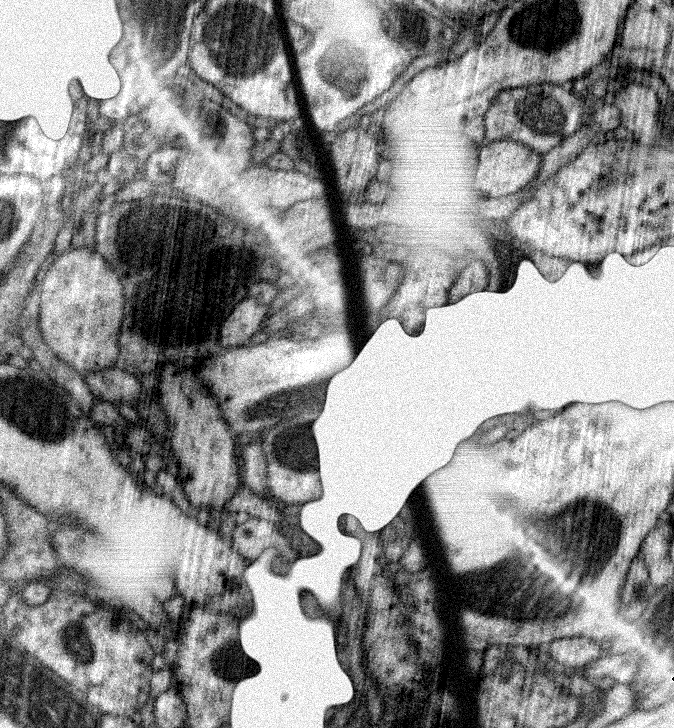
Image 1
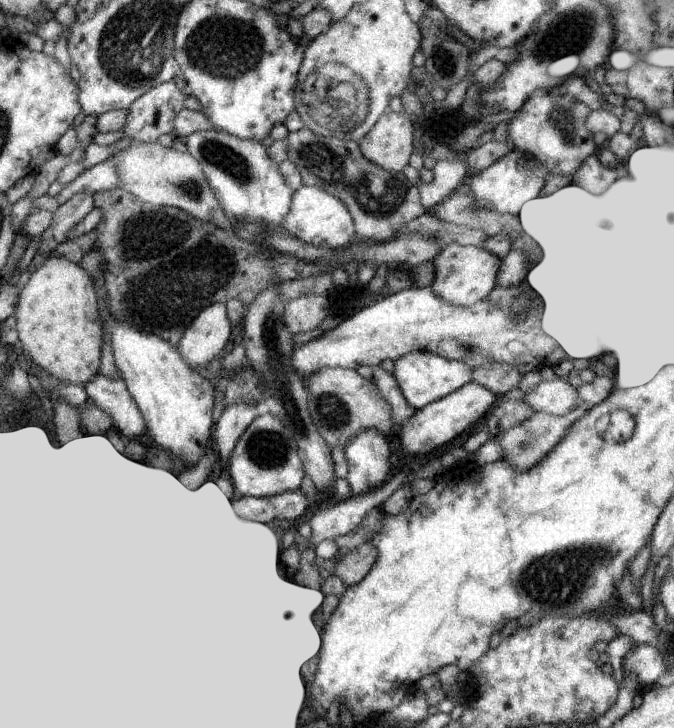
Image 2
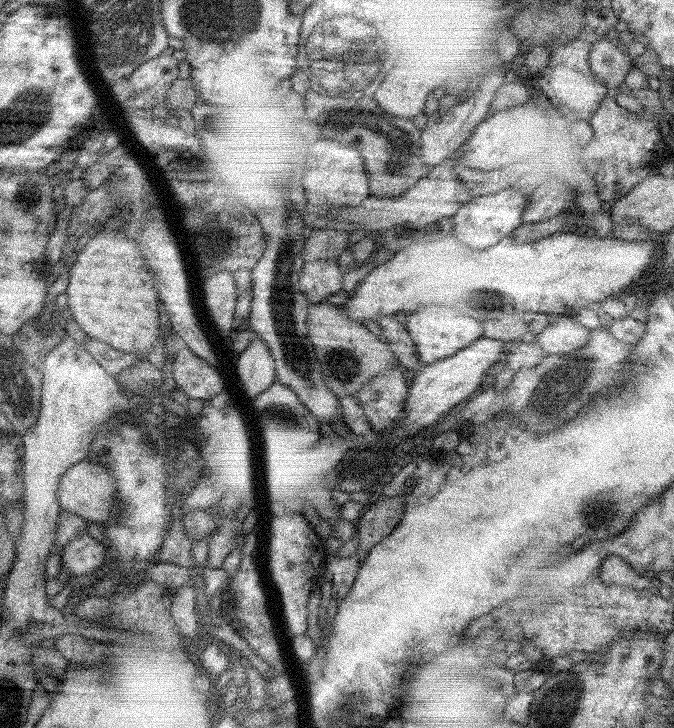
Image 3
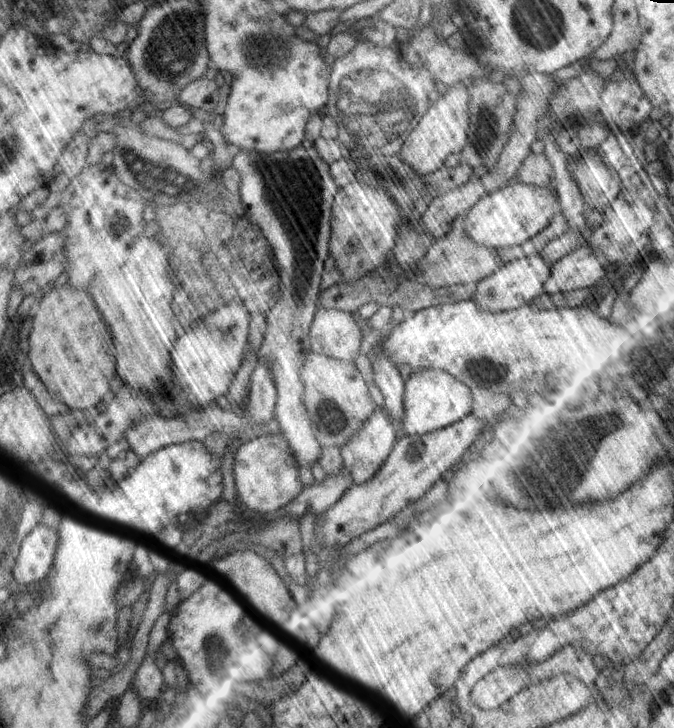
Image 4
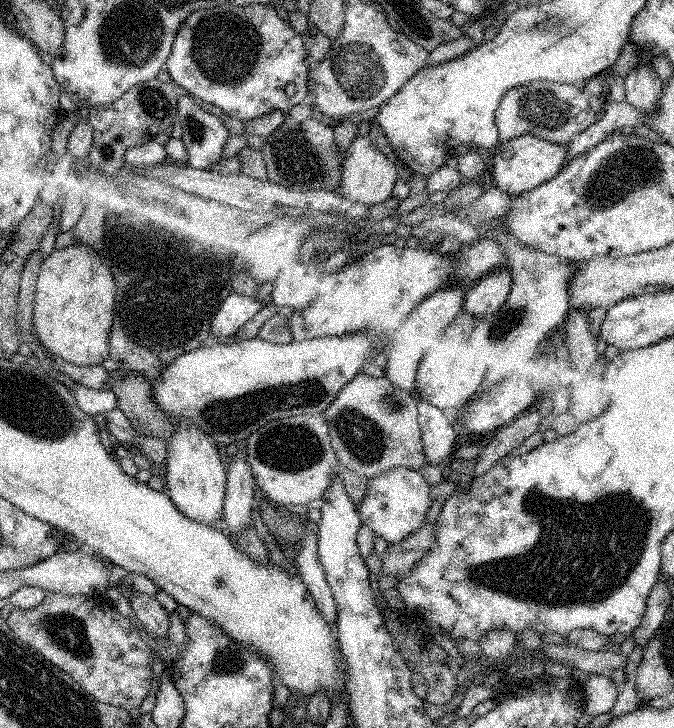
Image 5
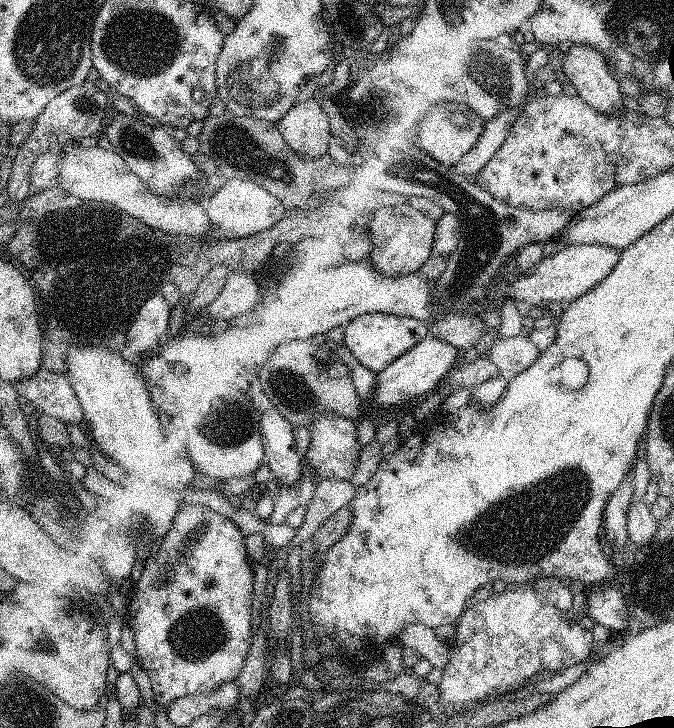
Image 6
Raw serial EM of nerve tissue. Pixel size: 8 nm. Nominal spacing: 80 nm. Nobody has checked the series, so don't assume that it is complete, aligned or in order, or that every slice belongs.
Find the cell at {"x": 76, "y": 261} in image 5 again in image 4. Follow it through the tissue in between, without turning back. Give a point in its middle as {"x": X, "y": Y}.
{"x": 70, "y": 346}

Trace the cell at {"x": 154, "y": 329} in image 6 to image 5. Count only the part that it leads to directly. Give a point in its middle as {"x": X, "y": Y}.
{"x": 236, "y": 311}

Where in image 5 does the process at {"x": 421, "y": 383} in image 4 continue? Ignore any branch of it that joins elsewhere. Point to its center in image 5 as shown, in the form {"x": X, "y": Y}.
{"x": 447, "y": 378}

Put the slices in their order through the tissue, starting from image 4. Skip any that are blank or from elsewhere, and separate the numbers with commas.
4, 3, 2, 6, 1, 5

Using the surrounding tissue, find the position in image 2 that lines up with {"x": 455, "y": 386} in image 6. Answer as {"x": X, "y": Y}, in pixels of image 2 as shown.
{"x": 501, "y": 428}

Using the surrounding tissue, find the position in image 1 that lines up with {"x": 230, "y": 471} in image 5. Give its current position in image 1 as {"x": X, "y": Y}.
{"x": 246, "y": 470}

